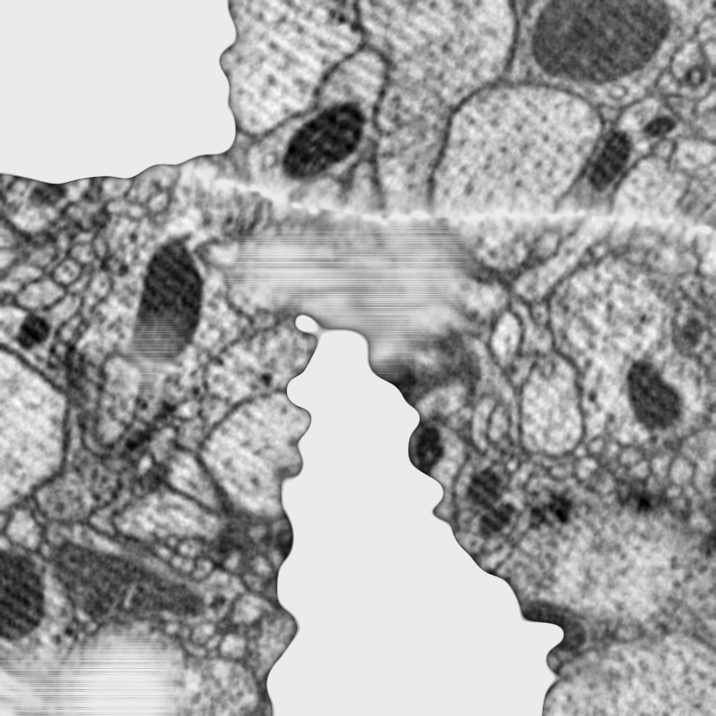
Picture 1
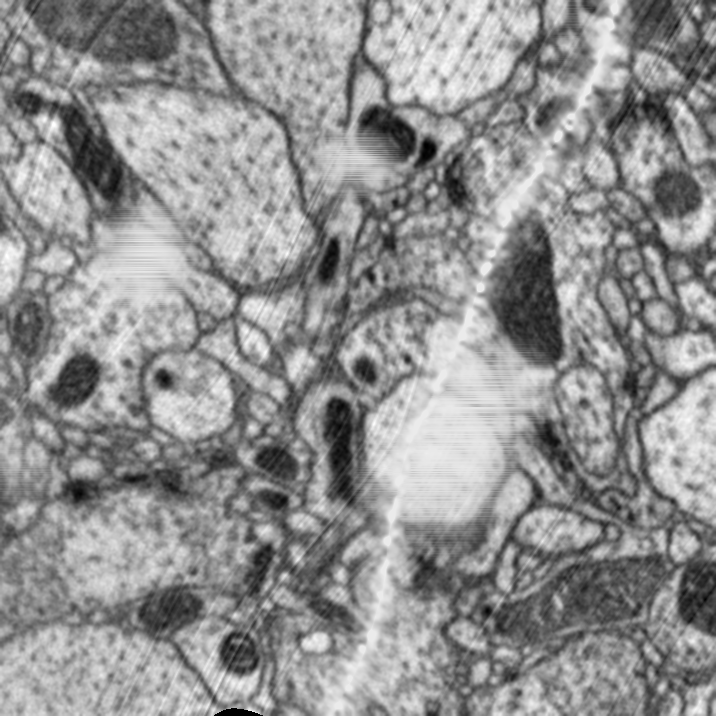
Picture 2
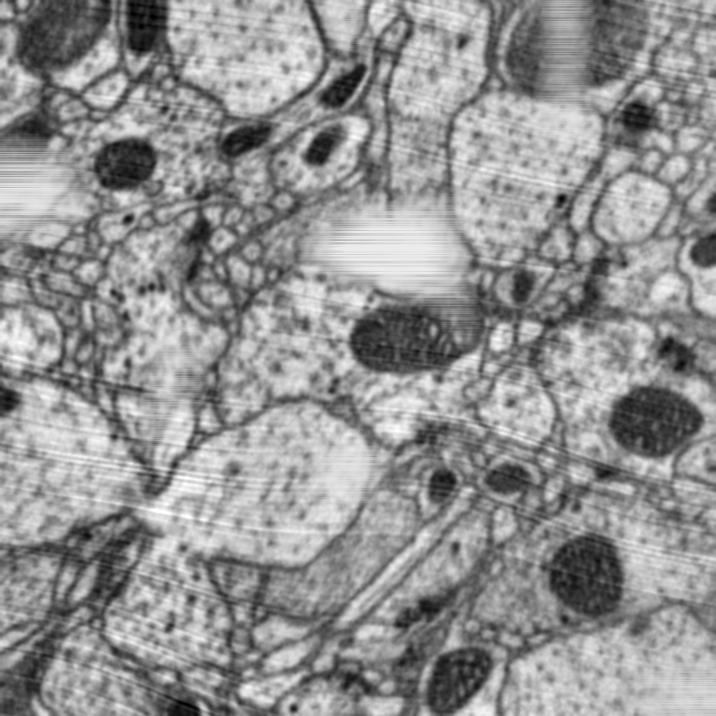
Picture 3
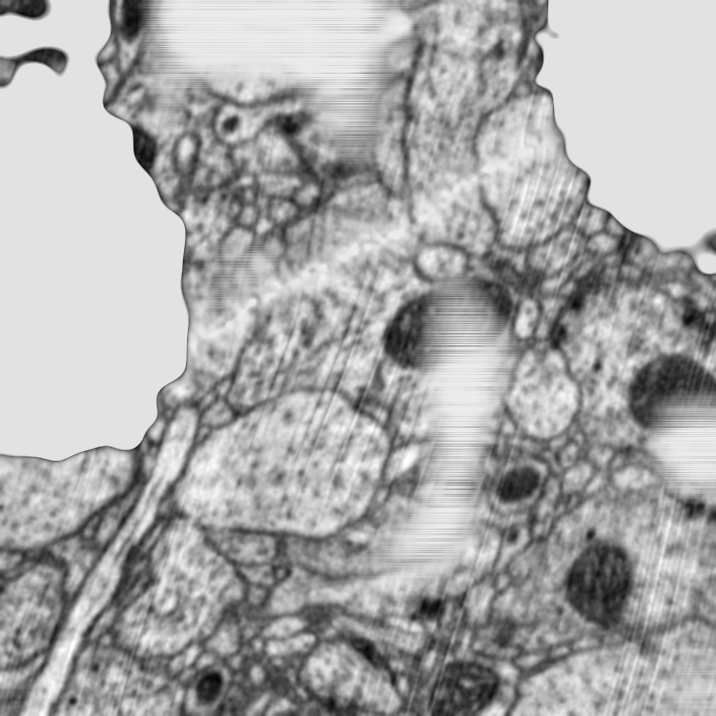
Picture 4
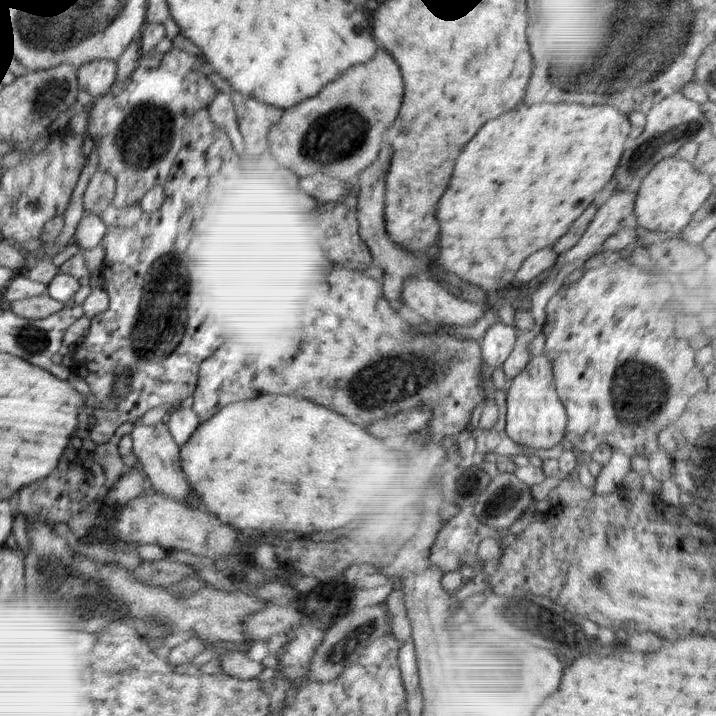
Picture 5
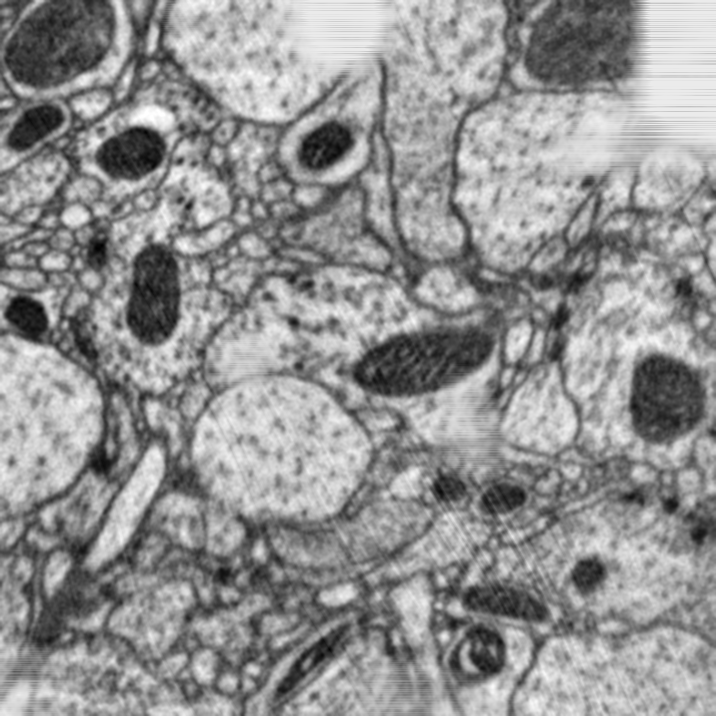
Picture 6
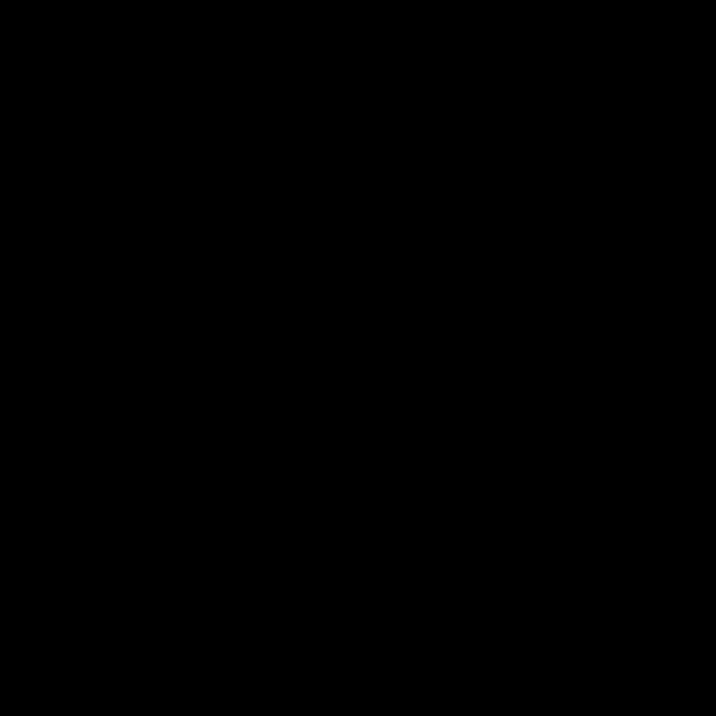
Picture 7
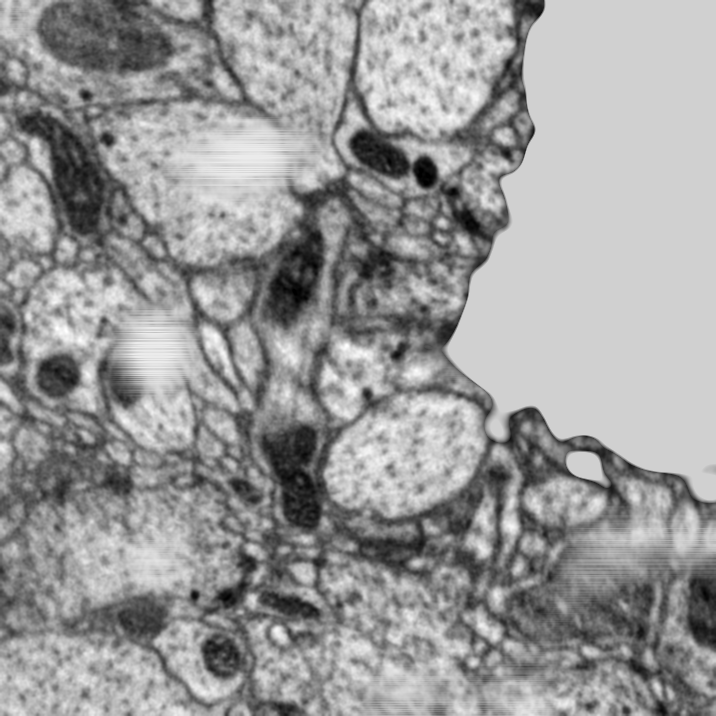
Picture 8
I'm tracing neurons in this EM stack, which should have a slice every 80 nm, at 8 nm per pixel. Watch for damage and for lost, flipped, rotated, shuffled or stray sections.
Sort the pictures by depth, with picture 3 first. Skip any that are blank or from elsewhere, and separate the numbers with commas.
3, 4, 6, 5, 1, 2, 8

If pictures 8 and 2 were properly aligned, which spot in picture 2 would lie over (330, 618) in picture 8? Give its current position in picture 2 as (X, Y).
(346, 621)

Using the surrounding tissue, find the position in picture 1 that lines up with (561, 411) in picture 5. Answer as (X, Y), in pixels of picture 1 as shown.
(577, 418)

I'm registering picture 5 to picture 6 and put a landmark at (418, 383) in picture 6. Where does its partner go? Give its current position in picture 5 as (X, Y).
(420, 387)

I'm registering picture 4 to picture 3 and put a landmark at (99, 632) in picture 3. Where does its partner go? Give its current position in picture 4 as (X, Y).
(107, 650)

